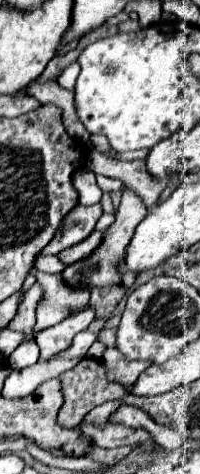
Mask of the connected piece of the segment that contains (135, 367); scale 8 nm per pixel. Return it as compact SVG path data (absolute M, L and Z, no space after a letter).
M108 348L102 356L102 364L108 370L108 380L119 382L130 393L138 376L150 366L150 360L126 360L116 348Z

